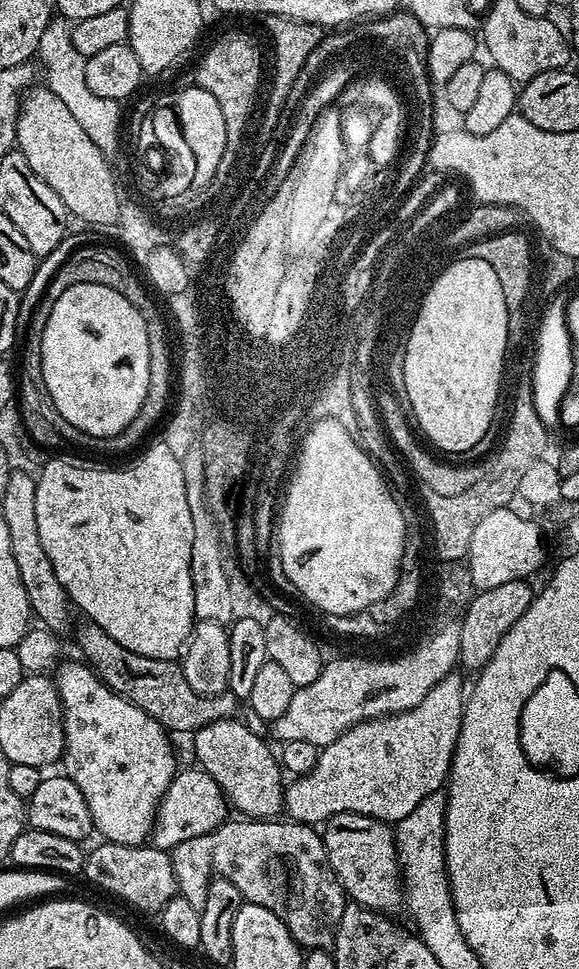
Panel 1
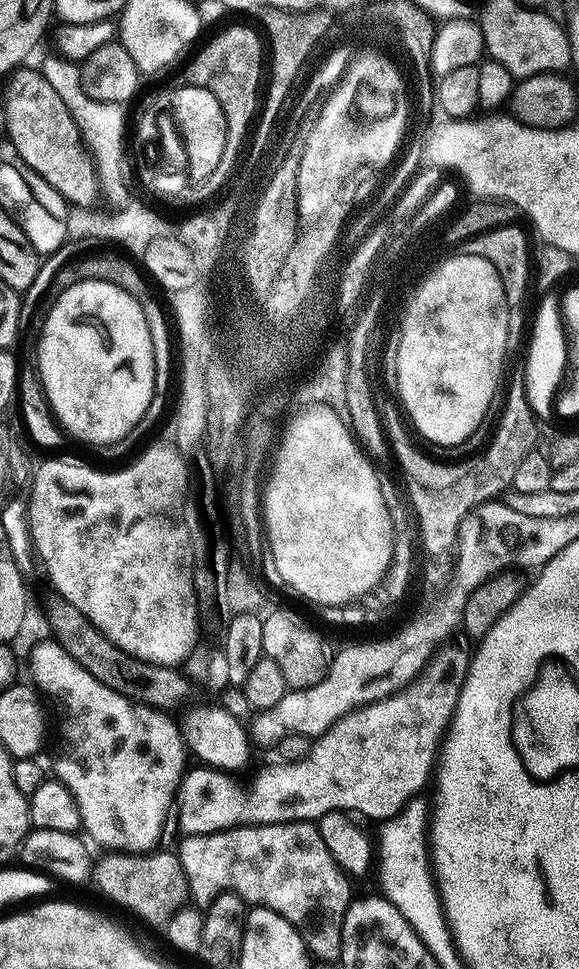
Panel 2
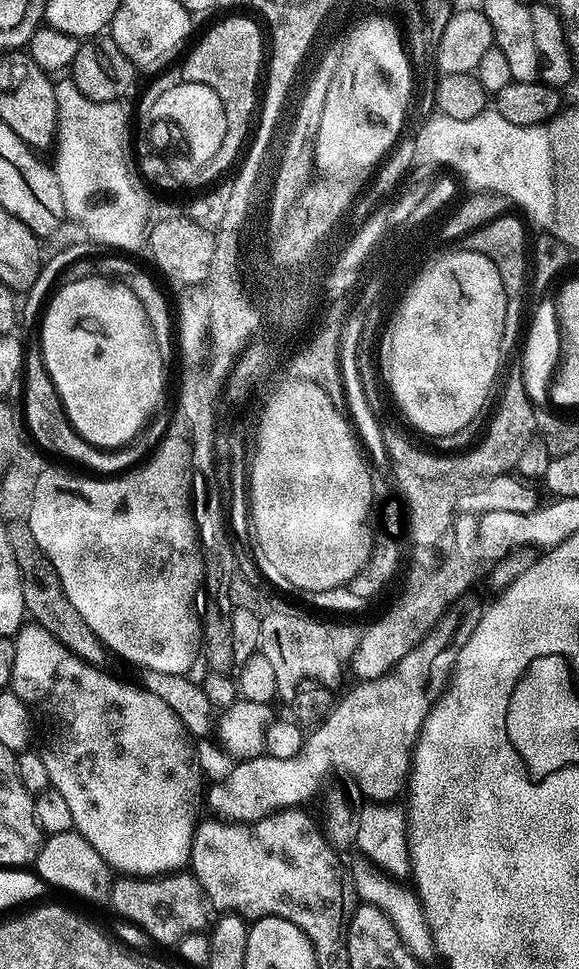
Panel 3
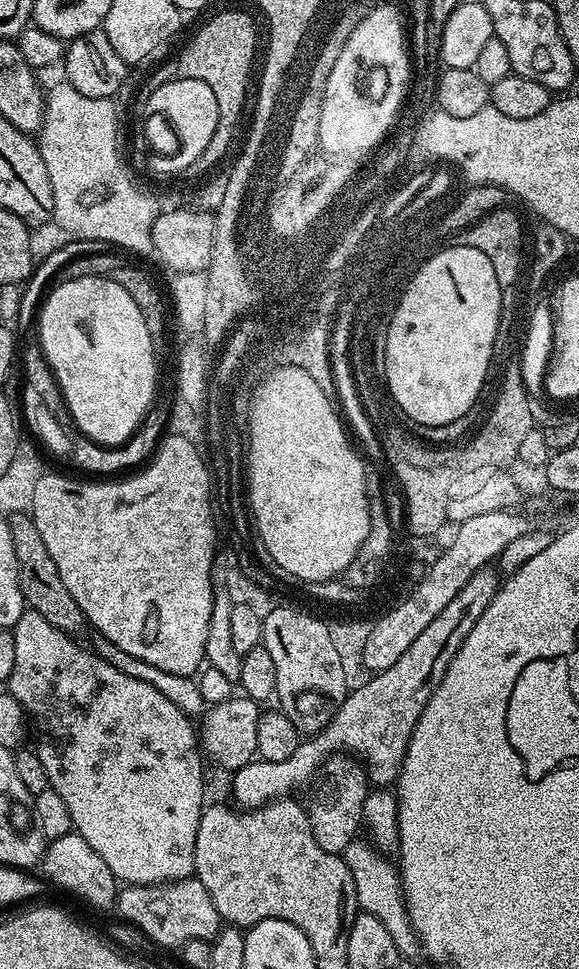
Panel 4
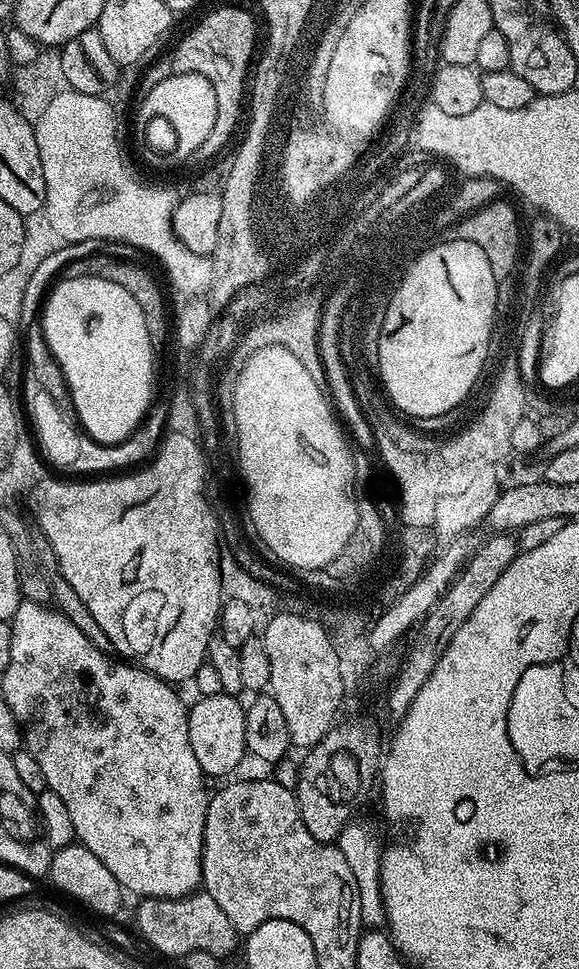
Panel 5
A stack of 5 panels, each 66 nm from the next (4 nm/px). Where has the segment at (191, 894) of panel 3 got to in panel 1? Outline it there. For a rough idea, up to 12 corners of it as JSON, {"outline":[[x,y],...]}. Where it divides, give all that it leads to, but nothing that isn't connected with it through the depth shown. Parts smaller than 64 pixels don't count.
{"outline":[[100,842],[82,876],[159,913],[177,895],[163,848]]}

